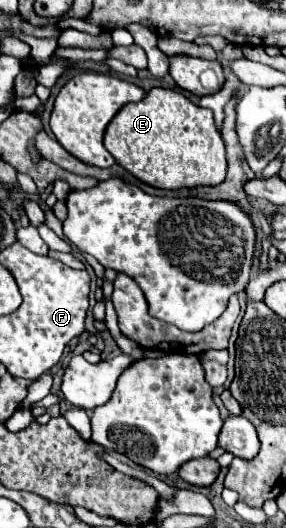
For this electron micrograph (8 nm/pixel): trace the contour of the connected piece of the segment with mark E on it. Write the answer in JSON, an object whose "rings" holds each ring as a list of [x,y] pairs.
{"rings":[[[152,88],[142,102],[126,104],[108,124],[104,134],[104,146],[114,156],[114,160],[126,168],[132,176],[136,176],[140,182],[162,188],[162,190],[174,190],[174,188],[196,188],[196,186],[218,186],[226,178],[226,154],[224,154],[224,142],[220,138],[220,132],[216,130],[212,112],[206,108],[200,108],[192,104],[186,96],[164,90],[164,88]]]}

